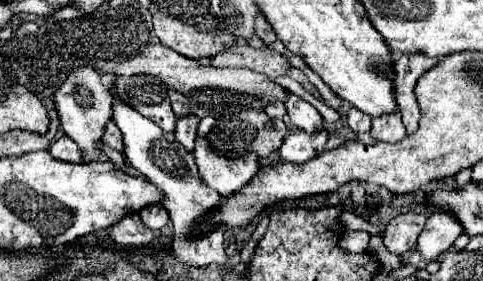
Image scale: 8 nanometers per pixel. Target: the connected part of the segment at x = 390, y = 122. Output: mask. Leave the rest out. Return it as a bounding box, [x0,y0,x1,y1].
[369,112,405,142]

